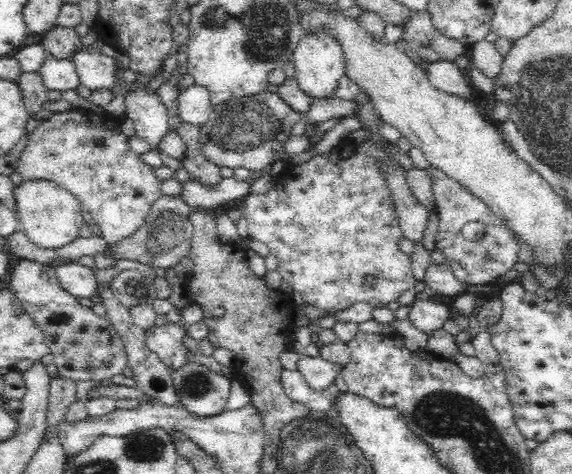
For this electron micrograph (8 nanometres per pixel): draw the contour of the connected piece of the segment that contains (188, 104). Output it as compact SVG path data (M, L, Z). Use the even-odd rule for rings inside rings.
M196 83L181 87L178 95L178 113L181 121L201 126L209 118L213 109L209 91Z

